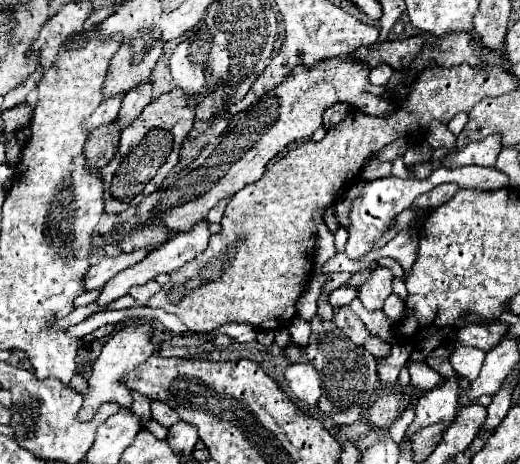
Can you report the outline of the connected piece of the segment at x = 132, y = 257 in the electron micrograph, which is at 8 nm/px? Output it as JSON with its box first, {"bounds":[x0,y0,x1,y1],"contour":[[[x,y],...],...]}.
{"bounds":[84,248,150,292],"contour":[[[140,248],[136,252],[130,252],[130,254],[120,254],[120,256],[114,256],[114,258],[102,258],[98,260],[94,266],[88,268],[86,276],[84,276],[84,290],[90,292],[90,290],[100,290],[104,286],[104,282],[108,282],[108,278],[112,278],[114,274],[138,264],[140,260],[144,260],[144,256],[148,254],[150,250],[148,248]]]}

